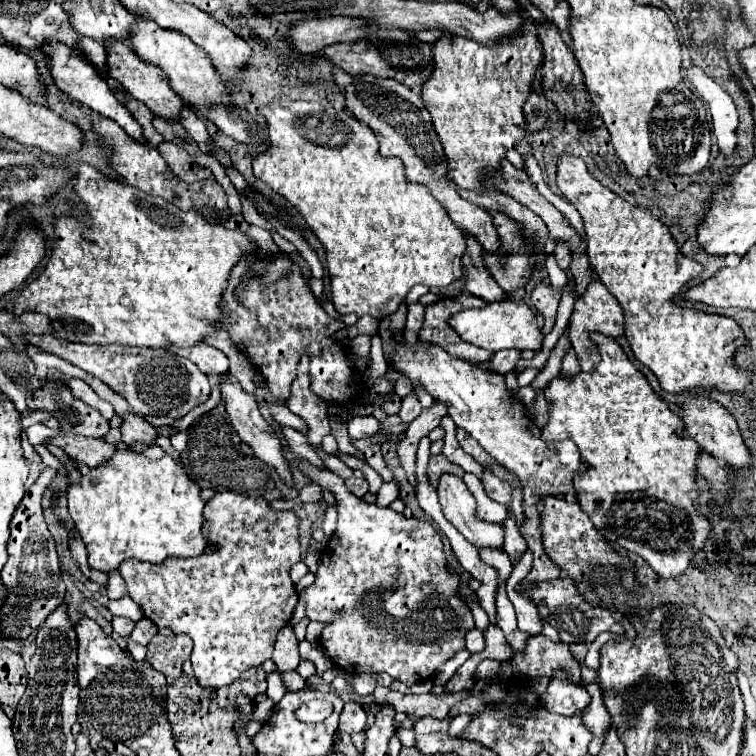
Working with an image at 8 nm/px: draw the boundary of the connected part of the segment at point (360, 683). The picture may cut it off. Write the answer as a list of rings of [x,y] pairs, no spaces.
[[[355,675],[353,685],[359,695],[369,695],[375,689],[377,681],[375,681],[375,675]]]

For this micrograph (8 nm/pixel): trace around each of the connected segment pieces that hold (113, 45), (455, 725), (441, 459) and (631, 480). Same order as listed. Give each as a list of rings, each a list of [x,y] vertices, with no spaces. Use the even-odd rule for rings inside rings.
[[[111,41],[107,47],[105,47],[105,53],[107,53],[107,61],[105,61],[105,73],[109,79],[115,79],[119,81],[125,91],[143,101],[151,111],[157,111],[159,117],[165,117],[165,119],[175,119],[183,101],[179,97],[179,93],[175,93],[171,87],[169,87],[169,81],[165,79],[165,75],[161,75],[161,69],[159,67],[153,67],[145,61],[141,61],[137,57],[137,53],[123,41]]]
[[[460,715],[456,717],[450,724],[449,734],[451,736],[460,735],[471,722],[472,715]]]
[[[431,455],[431,459],[429,459],[429,467],[427,467],[427,475],[429,475],[429,479],[431,479],[431,483],[433,483],[433,485],[437,485],[439,475],[441,475],[441,473],[445,473],[445,471],[453,471],[453,475],[463,477],[461,467],[457,467],[457,465],[453,465],[453,463],[449,463],[445,455]]]
[[[589,335],[593,345],[599,349],[601,363],[591,373],[577,373],[573,379],[557,375],[545,387],[545,399],[549,403],[549,421],[541,429],[543,441],[571,439],[585,463],[587,471],[573,475],[573,487],[581,509],[589,515],[597,531],[631,553],[643,557],[655,573],[663,579],[681,575],[691,557],[705,545],[711,529],[709,521],[697,513],[697,485],[695,485],[695,461],[699,445],[689,437],[681,437],[675,429],[683,429],[681,419],[653,393],[651,385],[641,371],[627,359],[615,339],[605,335]]]

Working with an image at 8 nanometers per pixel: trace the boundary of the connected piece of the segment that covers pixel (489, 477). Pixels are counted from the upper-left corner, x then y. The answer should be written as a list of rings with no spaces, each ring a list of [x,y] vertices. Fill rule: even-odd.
[[[483,469],[483,477],[481,477],[481,483],[483,483],[483,489],[485,493],[497,501],[497,503],[503,503],[503,505],[509,505],[511,503],[511,487],[507,481],[495,477],[491,471]]]

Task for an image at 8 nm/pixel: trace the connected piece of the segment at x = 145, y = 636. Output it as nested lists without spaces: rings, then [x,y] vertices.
[[[141,619],[141,621],[135,625],[135,629],[129,633],[129,639],[135,641],[135,643],[139,643],[139,645],[147,645],[155,633],[157,633],[155,625],[149,623],[149,619]]]

